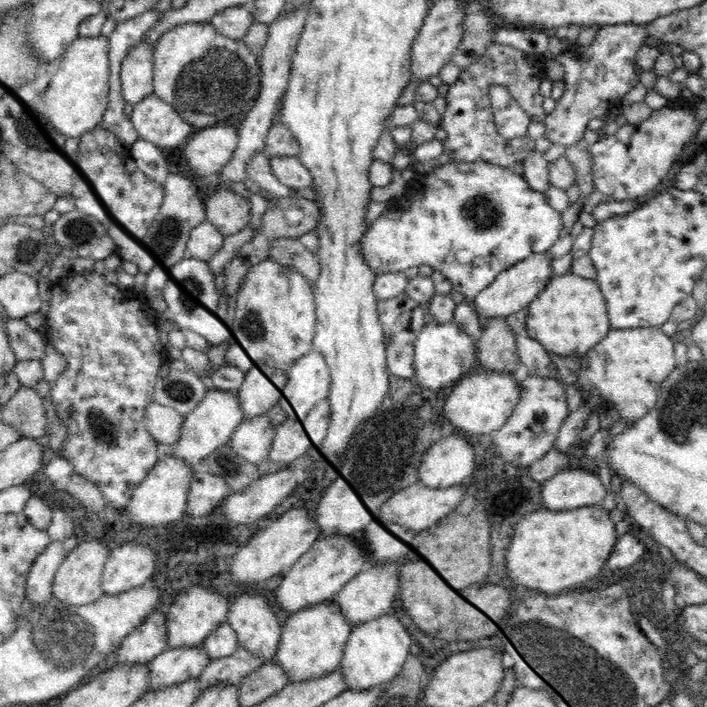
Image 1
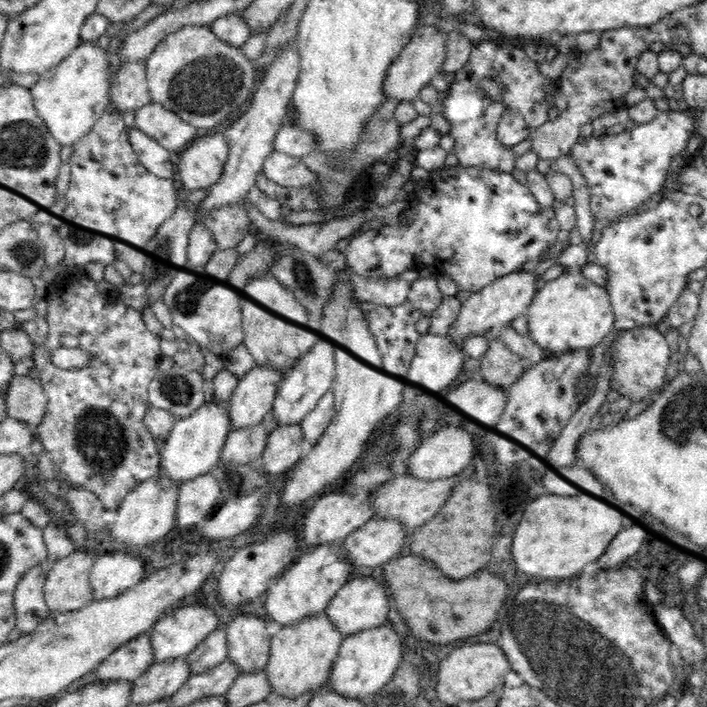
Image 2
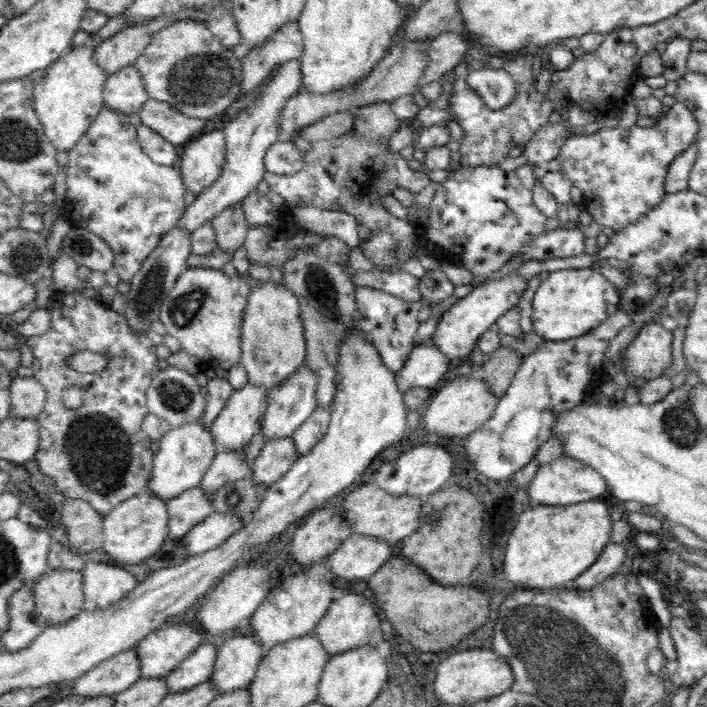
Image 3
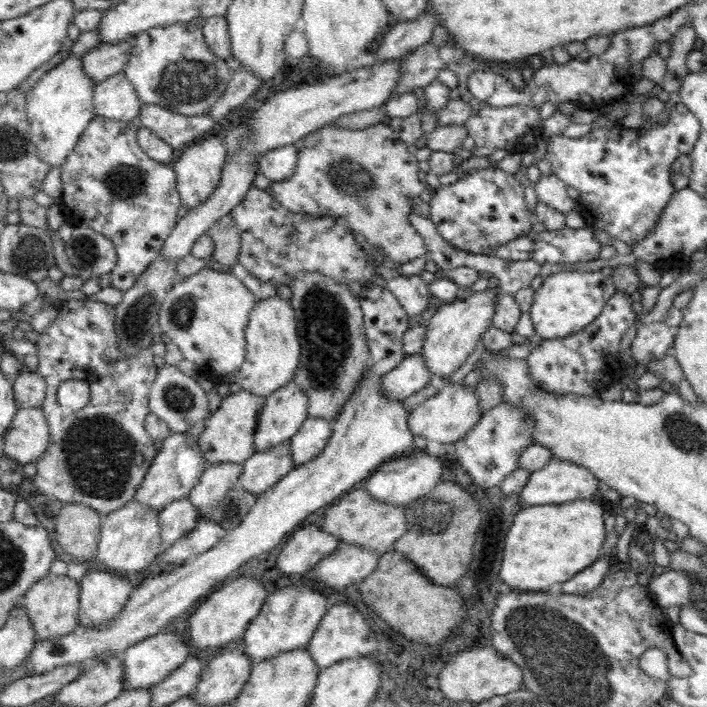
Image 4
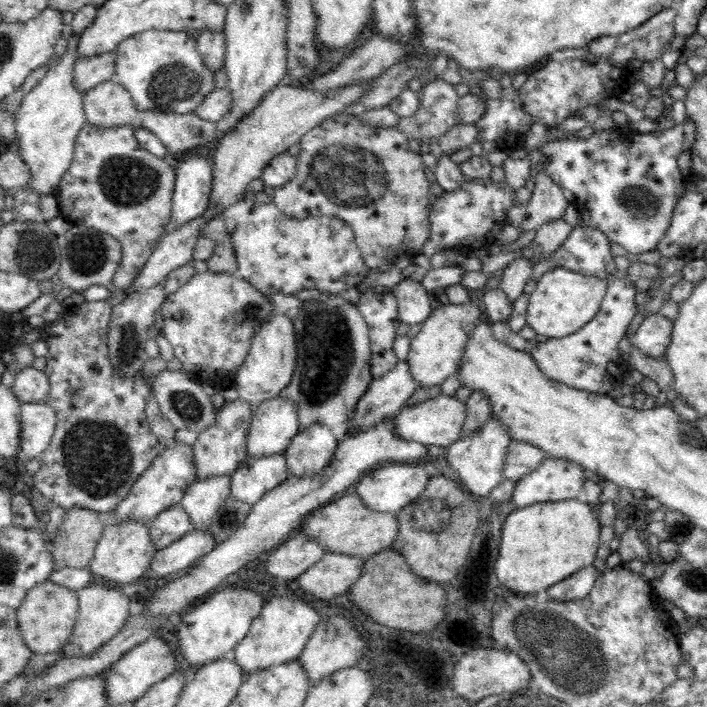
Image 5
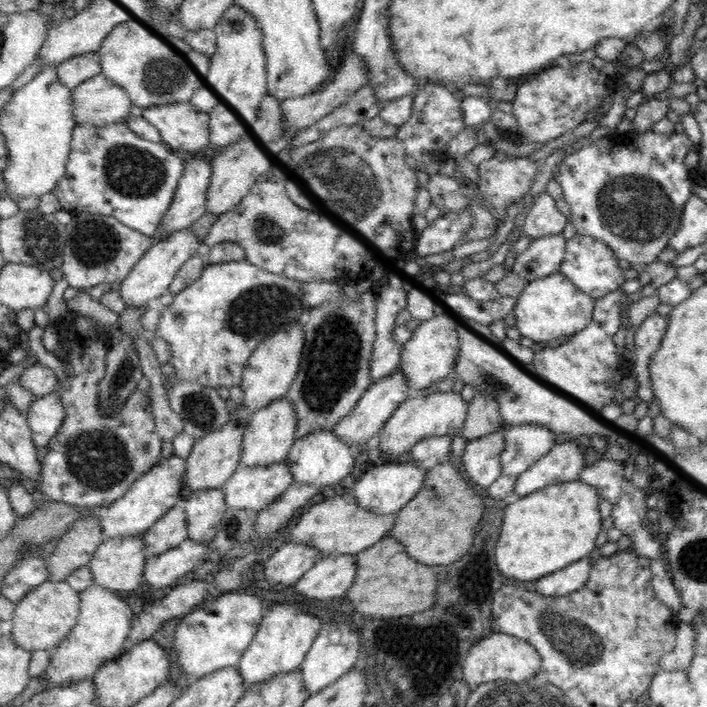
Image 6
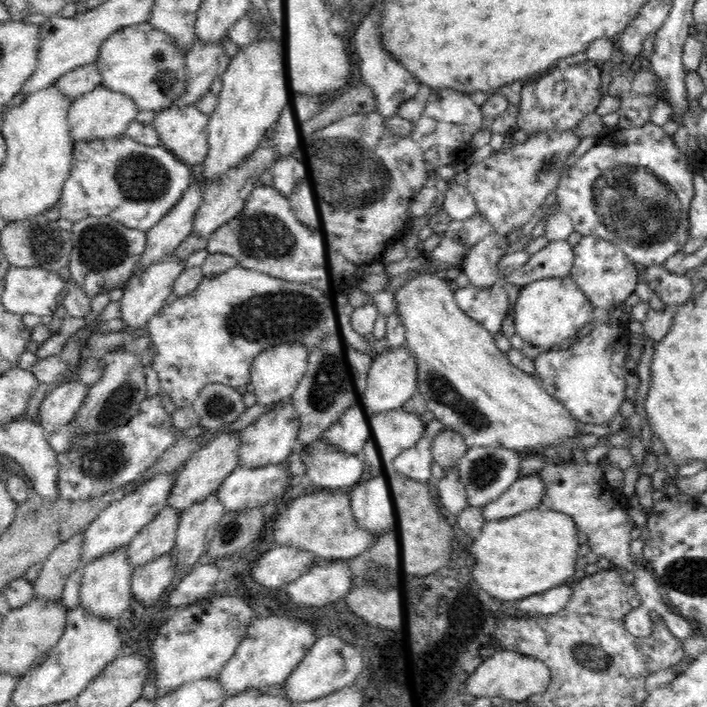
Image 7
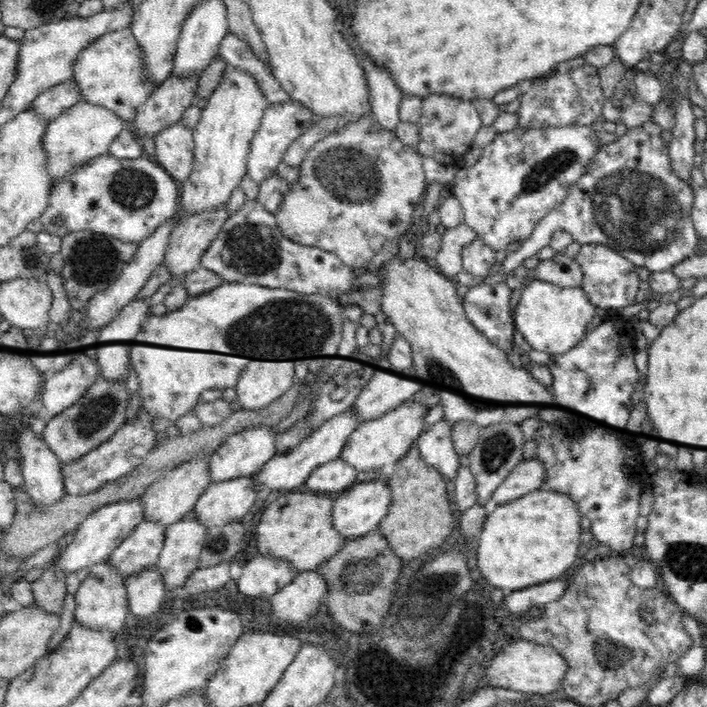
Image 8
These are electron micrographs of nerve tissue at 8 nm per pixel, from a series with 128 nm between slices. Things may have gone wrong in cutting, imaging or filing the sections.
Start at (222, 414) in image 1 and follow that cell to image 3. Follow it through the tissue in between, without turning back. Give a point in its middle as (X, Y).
(185, 456)

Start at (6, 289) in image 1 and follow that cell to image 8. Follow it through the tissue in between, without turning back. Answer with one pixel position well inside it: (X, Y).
(27, 304)

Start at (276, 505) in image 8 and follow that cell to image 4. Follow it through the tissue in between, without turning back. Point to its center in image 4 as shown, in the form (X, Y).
(359, 519)

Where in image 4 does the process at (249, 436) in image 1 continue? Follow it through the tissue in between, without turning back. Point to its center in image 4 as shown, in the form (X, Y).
(218, 480)

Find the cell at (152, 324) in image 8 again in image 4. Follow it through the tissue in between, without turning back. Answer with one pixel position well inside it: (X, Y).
(208, 316)

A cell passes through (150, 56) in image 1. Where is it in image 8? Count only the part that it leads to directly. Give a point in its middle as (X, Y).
(84, 132)

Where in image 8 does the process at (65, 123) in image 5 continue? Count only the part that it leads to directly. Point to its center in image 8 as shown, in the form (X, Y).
(20, 191)

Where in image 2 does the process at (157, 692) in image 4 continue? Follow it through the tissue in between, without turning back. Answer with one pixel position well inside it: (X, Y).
(214, 650)

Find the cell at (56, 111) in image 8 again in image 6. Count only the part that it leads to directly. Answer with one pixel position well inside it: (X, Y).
(73, 72)

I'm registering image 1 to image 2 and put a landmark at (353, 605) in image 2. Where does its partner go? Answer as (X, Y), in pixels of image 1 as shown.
(353, 608)

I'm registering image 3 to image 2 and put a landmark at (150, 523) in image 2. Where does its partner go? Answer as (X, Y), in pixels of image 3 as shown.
(148, 528)

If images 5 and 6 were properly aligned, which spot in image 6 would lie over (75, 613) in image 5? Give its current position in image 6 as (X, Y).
(81, 606)

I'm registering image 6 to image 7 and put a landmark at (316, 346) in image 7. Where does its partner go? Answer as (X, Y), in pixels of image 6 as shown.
(313, 343)

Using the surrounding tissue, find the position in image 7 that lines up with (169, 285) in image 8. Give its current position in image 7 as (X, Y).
(180, 272)

